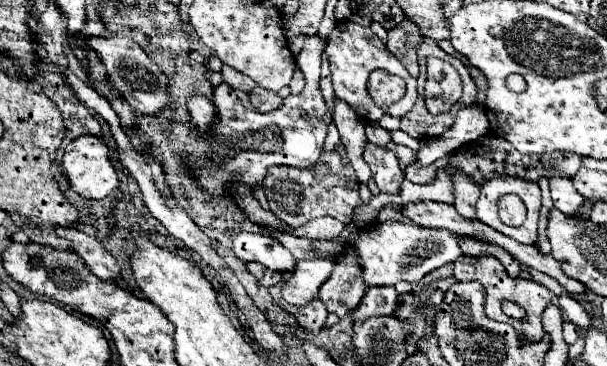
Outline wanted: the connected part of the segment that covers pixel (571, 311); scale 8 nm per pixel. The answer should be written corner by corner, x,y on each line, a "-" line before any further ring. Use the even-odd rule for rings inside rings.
561,296
561,298
559,298
559,308
563,310
565,318
567,318
569,322
573,322
575,326
579,326
579,328
583,328
583,330
591,328
591,318
587,316
587,312
585,312
573,298

